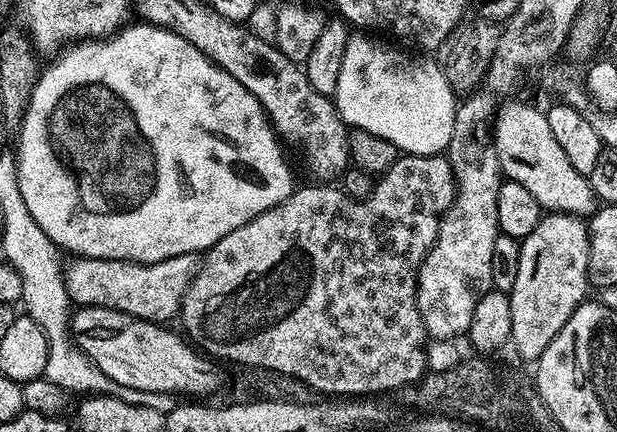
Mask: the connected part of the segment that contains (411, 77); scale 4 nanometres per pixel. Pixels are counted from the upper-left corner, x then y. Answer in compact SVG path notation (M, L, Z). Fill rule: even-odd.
M364 34L360 42L368 46L356 46L352 54L345 51L342 69L338 74L338 88L332 95L337 114L351 129L362 130L376 135L396 146L397 151L412 155L441 155L447 151L450 137L453 136L454 116L458 98L455 98L453 85L445 69L424 54L408 54L384 44L377 37Z

